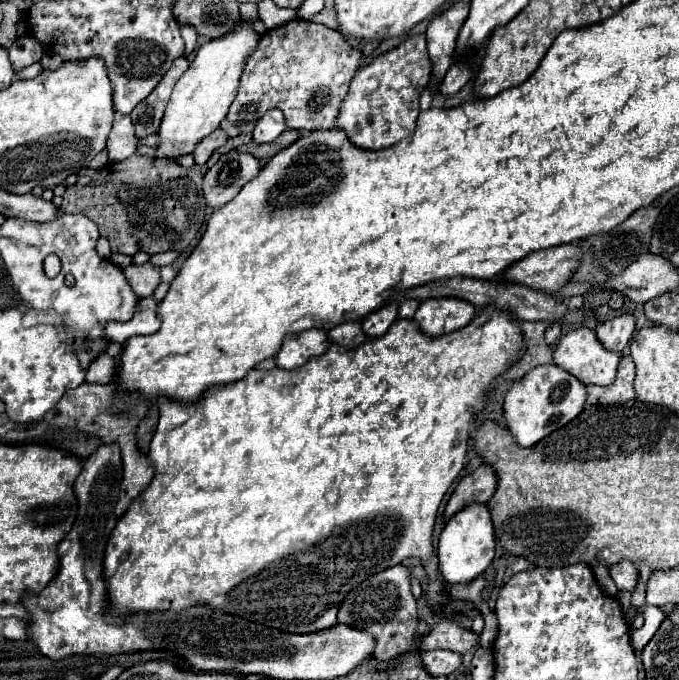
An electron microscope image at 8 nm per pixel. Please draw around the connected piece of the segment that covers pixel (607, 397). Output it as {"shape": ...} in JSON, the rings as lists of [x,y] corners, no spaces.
{"shape":[[[624,355],[618,365],[616,381],[608,387],[588,385],[588,403],[590,405],[614,405],[614,403],[626,403],[634,399],[634,359],[630,355]]]}

